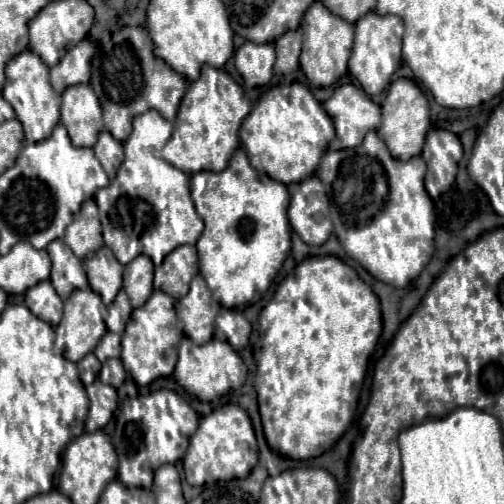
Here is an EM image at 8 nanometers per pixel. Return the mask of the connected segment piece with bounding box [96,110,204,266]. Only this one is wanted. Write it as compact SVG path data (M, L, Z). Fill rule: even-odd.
M156 110L138 114L132 122L132 134L124 140L124 162L116 178L96 194L102 228L106 236L112 236L106 244L114 250L122 264L128 264L138 254L144 254L160 266L164 256L176 246L194 246L204 230L204 222L196 214L190 198L188 176L160 158L160 148L166 146L172 130L172 122L164 120Z

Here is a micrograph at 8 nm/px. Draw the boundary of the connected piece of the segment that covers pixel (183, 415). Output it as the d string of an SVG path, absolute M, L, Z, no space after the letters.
M156 390L148 395L138 395L138 398L122 400L116 412L116 430L112 436L120 460L118 478L130 488L150 488L152 472L166 462L178 462L196 428L198 414L172 390Z

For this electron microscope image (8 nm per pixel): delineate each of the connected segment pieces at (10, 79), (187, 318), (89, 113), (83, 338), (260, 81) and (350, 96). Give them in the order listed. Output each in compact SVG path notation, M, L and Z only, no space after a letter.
M24 50L16 54L6 66L6 84L2 88L2 96L10 102L16 112L16 118L24 126L26 142L38 142L52 134L52 128L60 120L60 94L52 90L48 82L48 66L40 60L40 56Z
M200 274L192 280L190 292L176 302L176 314L182 322L184 334L196 344L212 340L216 308L212 304L212 294Z
M88 84L62 92L62 120L74 146L94 146L102 126L100 100Z
M74 290L64 302L64 318L60 322L60 334L64 342L64 356L78 362L94 350L98 340L106 332L104 315L106 307L96 292Z
M246 42L234 54L234 66L248 88L266 86L272 78L274 44Z
M342 84L324 102L336 126L340 148L354 148L362 142L366 132L380 126L380 106L356 84Z

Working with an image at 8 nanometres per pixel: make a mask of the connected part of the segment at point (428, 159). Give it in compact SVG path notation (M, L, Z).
M432 128L428 132L422 158L428 164L428 172L424 178L426 190L432 198L438 198L452 186L456 178L458 162L462 158L460 138L454 132Z

